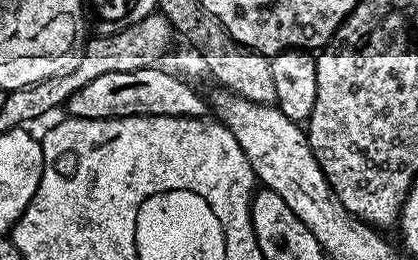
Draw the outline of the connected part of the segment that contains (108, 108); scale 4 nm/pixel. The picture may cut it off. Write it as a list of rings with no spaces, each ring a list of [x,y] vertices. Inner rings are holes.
[[[164,66],[147,68],[146,70],[121,70],[114,74],[102,74],[94,78],[94,82],[86,82],[82,90],[74,90],[66,105],[67,115],[73,120],[113,120],[127,116],[198,116],[207,117],[210,104],[204,100],[183,80],[172,72],[167,72]]]

